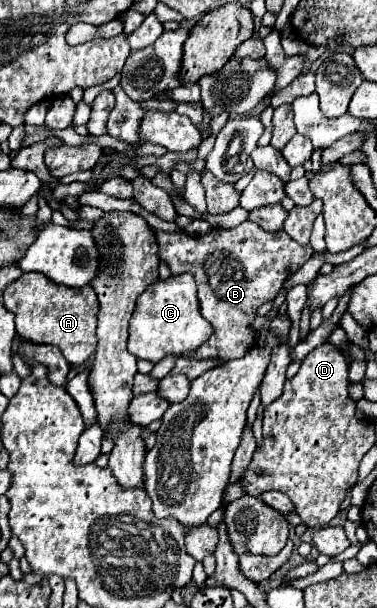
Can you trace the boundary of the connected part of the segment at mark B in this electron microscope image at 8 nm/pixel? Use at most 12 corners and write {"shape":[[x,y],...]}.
{"shape":[[245,221],[157,233],[171,273],[193,273],[213,335],[185,359],[255,343],[257,309],[313,253]]}

